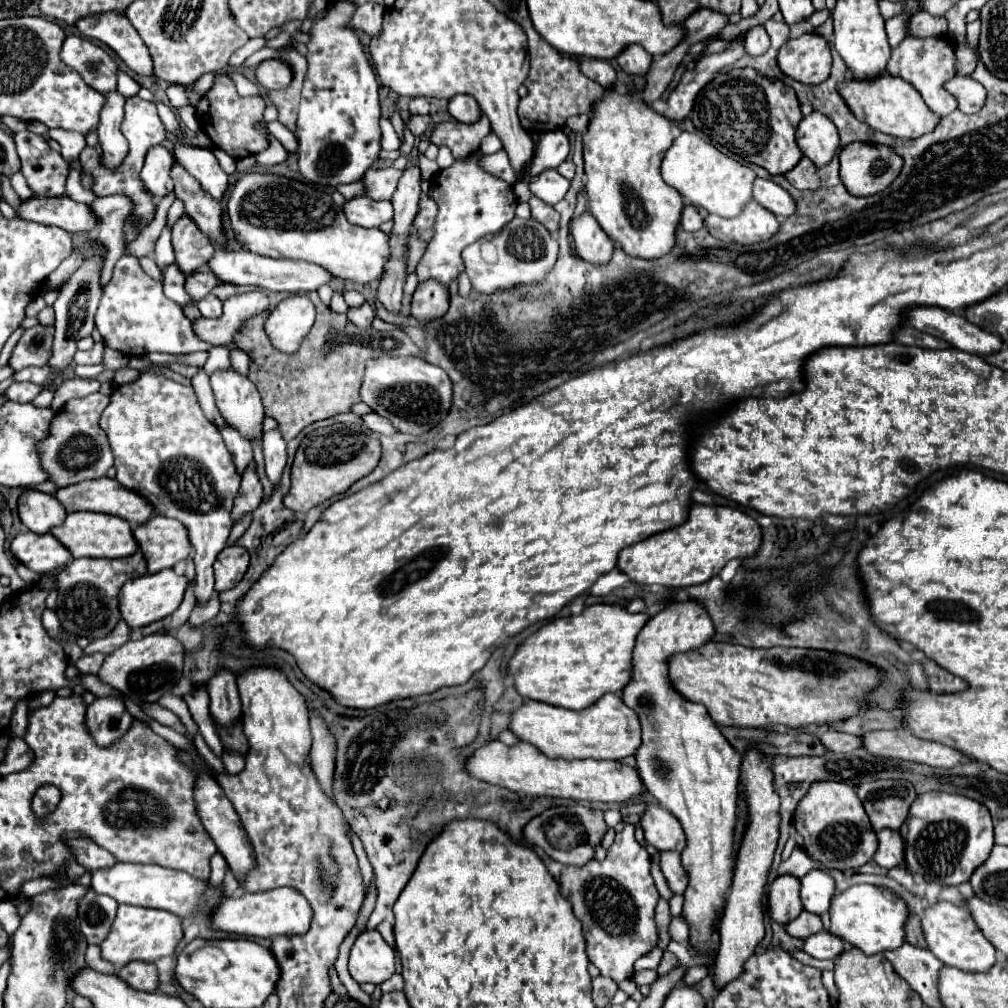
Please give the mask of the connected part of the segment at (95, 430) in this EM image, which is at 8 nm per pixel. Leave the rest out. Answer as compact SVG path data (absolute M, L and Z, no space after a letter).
M101 393L87 395L83 399L71 399L53 419L51 437L41 443L41 463L49 471L49 479L57 483L57 487L81 483L85 479L97 479L113 467L113 453L109 447L109 439L105 431L99 427L101 411L109 405L109 397Z

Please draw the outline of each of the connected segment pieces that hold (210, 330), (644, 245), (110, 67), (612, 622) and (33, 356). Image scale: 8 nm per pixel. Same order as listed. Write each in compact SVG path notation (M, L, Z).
M265 289L247 291L243 295L233 295L223 303L223 315L217 319L199 319L193 323L193 329L205 339L207 343L221 345L231 343L239 329L251 317L269 309L269 297Z
M607 91L605 99L597 103L597 111L591 113L591 123L583 135L583 159L585 159L585 193L589 197L589 213L597 219L601 229L615 241L629 257L661 259L675 247L675 233L681 221L683 197L667 185L661 177L661 159L671 147L671 121L655 113L649 105L633 101L631 95L619 95Z
M69 35L63 43L61 59L95 91L111 93L117 89L117 63L89 39Z
M595 603L579 615L555 619L543 625L533 635L529 635L509 661L509 675L515 679L515 687L525 699L533 699L557 707L561 705L575 711L587 709L605 693L623 691L631 683L635 639L649 619L651 619L649 613L629 613L627 607L619 603Z
M35 325L31 329L27 329L19 343L15 345L13 349L13 355L9 359L9 365L15 369L15 371L21 371L25 367L31 367L31 365L37 365L37 367L43 367L49 363L51 355L53 355L53 333L55 329L49 325Z

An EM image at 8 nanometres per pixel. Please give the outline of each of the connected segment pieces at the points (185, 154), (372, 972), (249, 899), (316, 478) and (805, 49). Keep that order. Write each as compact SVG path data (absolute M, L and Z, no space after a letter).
M175 141L175 159L181 163L191 177L195 177L205 193L209 193L213 199L221 201L227 187L229 187L229 177L227 173L219 167L213 151L201 149L201 147L191 147L183 141Z
M377 929L363 931L349 957L349 973L357 983L383 983L395 973L395 951Z
M279 887L265 893L245 893L243 897L225 897L213 909L211 925L215 929L231 931L245 937L275 939L279 935L303 935L309 931L313 919L313 909L305 895L291 887Z
M335 423L309 433L295 455L291 467L291 489L283 497L285 507L291 511L307 513L309 509L325 503L333 495L345 493L355 481L369 475L381 461L381 443L363 423Z
M805 33L797 39L789 39L777 55L781 71L785 75L805 83L817 85L831 75L831 49L823 35Z

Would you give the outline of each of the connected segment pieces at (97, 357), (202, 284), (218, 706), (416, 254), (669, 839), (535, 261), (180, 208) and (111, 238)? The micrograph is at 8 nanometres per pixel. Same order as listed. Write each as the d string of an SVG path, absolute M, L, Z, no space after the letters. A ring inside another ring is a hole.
M95 343L93 349L75 353L75 363L77 365L97 365L97 363L103 363L103 353L105 353L105 343Z
M201 269L193 275L187 277L187 283L185 283L185 289L189 291L189 295L195 299L195 301L201 301L207 293L213 291L213 287L219 285L219 277L211 271L211 269Z
M217 671L207 683L207 691L211 697L211 717L219 725L231 725L241 717L241 701L231 671Z
M413 227L410 229L408 243L410 253L407 263L408 267L406 269L407 276L415 271L416 266L426 249L426 244L418 237L417 232Z
M651 805L643 813L641 827L645 831L645 841L657 851L683 851L687 845L683 827L677 817L659 805Z
M513 219L499 233L487 235L465 247L463 261L469 281L477 293L495 293L497 289L511 289L513 285L541 283L553 269L559 253L559 243L535 219Z
M175 199L167 214L167 226L172 226L184 214L184 204L181 200Z
M109 195L109 197L97 197L91 203L93 211L97 211L97 217L103 221L97 231L93 231L95 237L99 237L107 245L107 259L105 259L101 273L101 286L104 288L110 281L115 261L123 255L125 241L123 241L123 221L133 211L133 201L127 195Z

